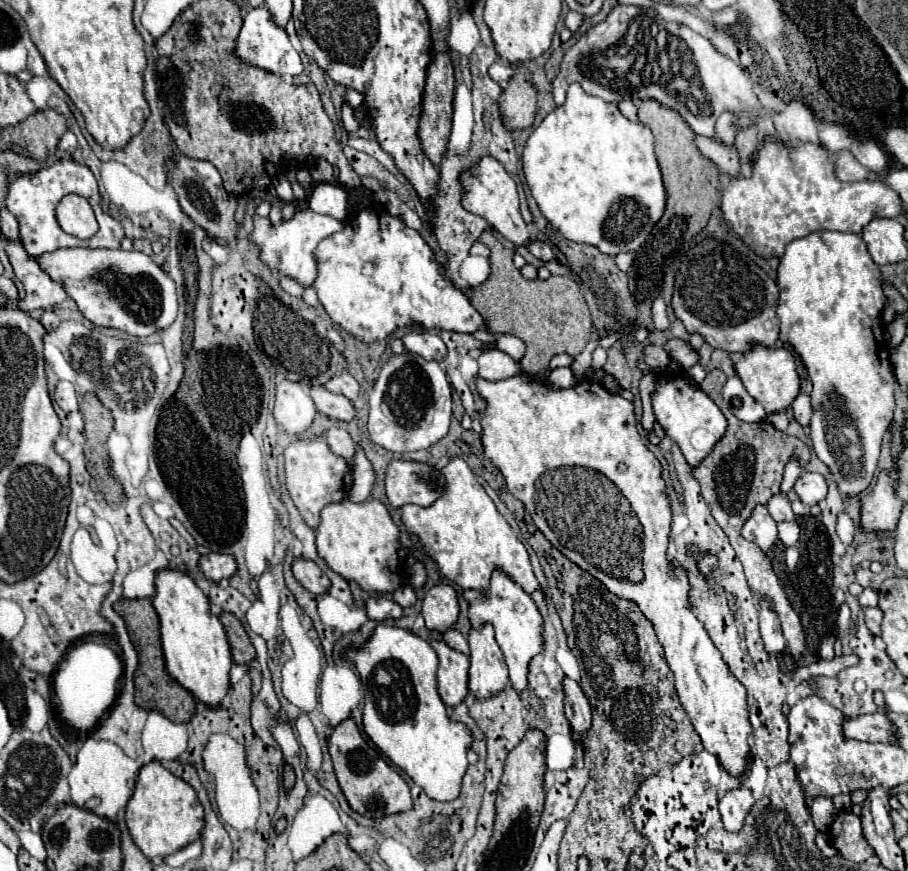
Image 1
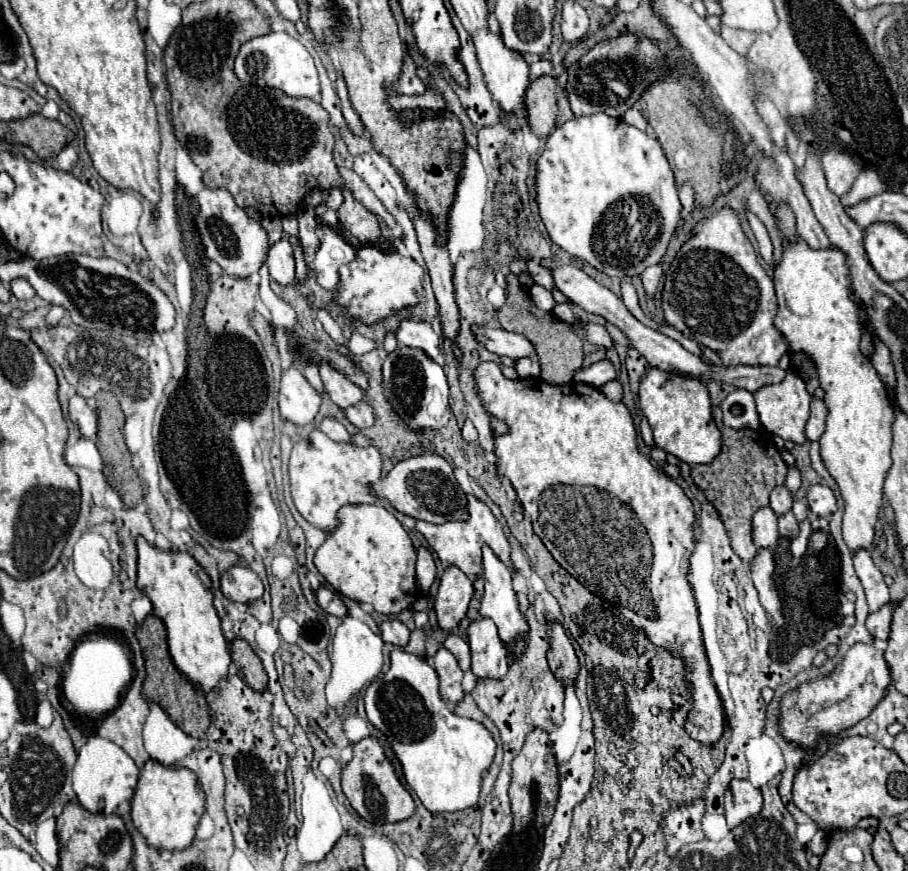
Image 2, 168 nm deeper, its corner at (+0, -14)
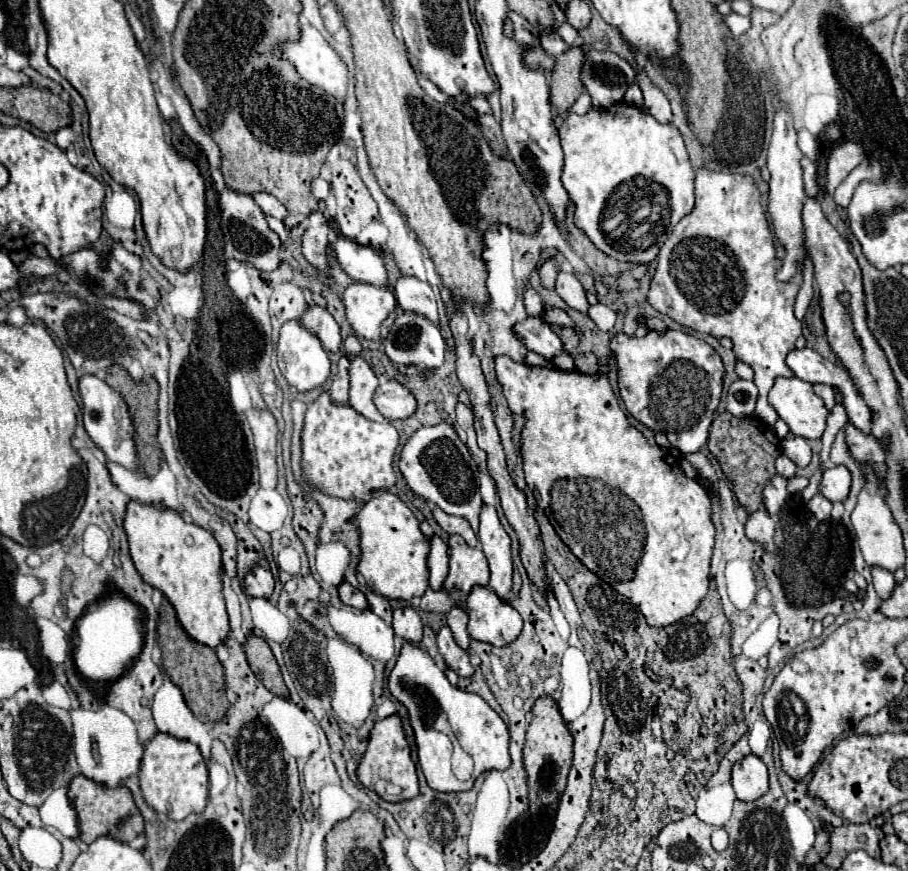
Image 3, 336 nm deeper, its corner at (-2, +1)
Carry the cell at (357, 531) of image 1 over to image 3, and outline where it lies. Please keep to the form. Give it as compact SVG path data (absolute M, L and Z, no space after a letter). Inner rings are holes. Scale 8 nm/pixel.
M373 491L371 499L359 507L353 521L359 531L361 547L357 573L363 575L367 587L387 599L411 601L413 597L421 597L429 587L429 539L421 533L413 511L397 495Z

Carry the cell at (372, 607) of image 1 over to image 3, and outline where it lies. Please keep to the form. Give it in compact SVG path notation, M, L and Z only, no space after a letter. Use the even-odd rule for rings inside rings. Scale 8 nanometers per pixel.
M399 607L393 611L393 631L397 637L403 637L409 643L421 641L423 625L415 609L411 607Z

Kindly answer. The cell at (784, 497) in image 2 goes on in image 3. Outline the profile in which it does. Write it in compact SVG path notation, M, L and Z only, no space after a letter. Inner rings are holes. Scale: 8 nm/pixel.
M779 455L779 457L777 457L775 467L777 467L777 473L779 473L781 477L785 477L787 481L789 481L791 477L795 477L797 467L795 467L795 463L793 463L793 461L789 461L785 455Z

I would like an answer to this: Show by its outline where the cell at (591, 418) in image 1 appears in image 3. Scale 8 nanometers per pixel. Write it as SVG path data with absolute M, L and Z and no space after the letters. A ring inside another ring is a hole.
M497 355L495 357L495 373L497 381L503 389L503 395L509 403L511 413L523 415L527 421L521 429L521 459L523 459L523 473L527 479L527 487L533 491L537 505L543 509L547 519L551 521L555 533L561 537L561 541L571 549L571 553L589 569L593 571L599 579L607 581L613 589L617 589L621 595L629 597L633 605L639 607L639 611L645 615L649 625L655 627L665 627L673 625L675 621L681 621L685 617L691 617L693 611L699 607L699 601L705 597L709 589L709 561L713 553L713 541L715 541L715 527L711 523L711 499L707 495L707 489L697 483L695 479L687 479L677 463L677 459L661 447L649 445L649 441L643 437L641 431L631 425L627 415L623 413L611 381L607 375L585 375L579 371L561 371L557 367L529 367L515 363L507 355Z

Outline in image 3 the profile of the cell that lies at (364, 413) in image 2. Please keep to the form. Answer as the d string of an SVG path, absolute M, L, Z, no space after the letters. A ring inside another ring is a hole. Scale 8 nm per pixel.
M395 379L385 381L377 387L373 403L385 419L405 419L415 411L413 395Z

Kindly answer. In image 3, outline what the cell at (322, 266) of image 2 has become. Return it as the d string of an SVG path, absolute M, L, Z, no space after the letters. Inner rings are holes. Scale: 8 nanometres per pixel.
M337 235L333 241L333 251L339 267L353 279L379 287L387 285L387 271L381 255L371 247L359 245L343 235Z

